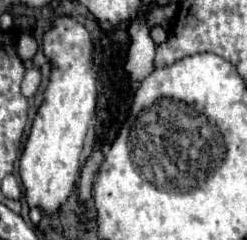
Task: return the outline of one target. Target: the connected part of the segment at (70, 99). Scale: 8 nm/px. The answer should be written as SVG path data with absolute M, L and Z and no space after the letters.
M57 17L49 31L43 35L43 55L51 63L51 73L49 73L49 83L43 93L43 103L37 109L37 115L33 119L33 127L29 133L29 139L25 143L21 161L19 161L19 173L21 181L25 187L25 197L29 205L37 205L43 213L55 213L69 197L71 189L75 187L77 175L79 175L79 155L95 113L95 103L97 103L97 89L95 89L95 77L91 69L91 35L89 31L75 21L73 17Z

